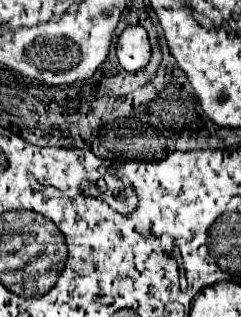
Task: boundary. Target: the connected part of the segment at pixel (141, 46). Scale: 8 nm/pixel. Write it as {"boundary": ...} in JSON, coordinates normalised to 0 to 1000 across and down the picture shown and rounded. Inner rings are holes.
{"boundary":[[[535,85],[485,129],[485,186],[519,224],[577,224],[618,199],[627,142],[593,85]]]}

